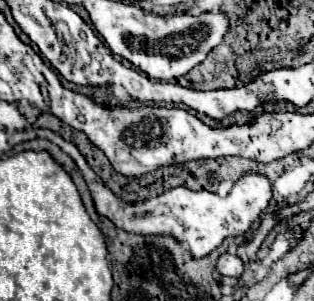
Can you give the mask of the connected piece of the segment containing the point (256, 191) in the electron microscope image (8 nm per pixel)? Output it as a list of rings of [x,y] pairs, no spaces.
[[[72,153],[70,157],[82,171],[84,181],[88,183],[98,215],[110,219],[116,227],[128,233],[172,237],[182,243],[194,259],[208,257],[222,245],[226,237],[244,235],[252,227],[252,223],[266,211],[272,199],[272,185],[264,175],[244,175],[226,197],[218,197],[214,193],[194,193],[186,187],[178,187],[142,203],[122,205],[122,201],[110,189],[106,189],[106,185],[102,185],[100,177],[88,167],[86,159],[80,153]]]

